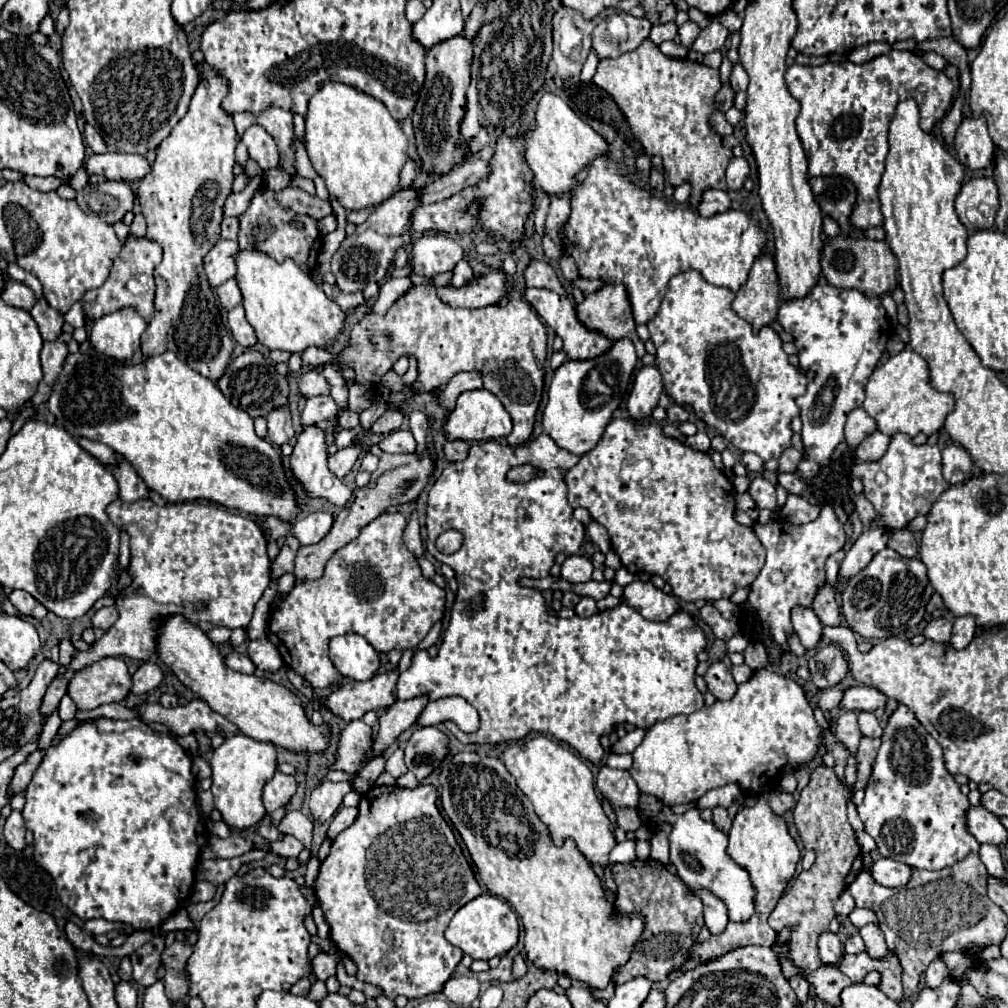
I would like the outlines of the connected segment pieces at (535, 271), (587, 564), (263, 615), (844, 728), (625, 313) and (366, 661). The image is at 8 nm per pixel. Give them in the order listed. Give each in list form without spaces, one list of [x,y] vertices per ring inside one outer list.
[[[546,261],[530,263],[526,273],[524,273],[524,277],[526,277],[526,285],[528,287],[546,287],[546,289],[558,293],[558,295],[568,295],[564,283],[558,279],[556,271]]]
[[[570,555],[564,563],[562,563],[562,579],[570,581],[570,583],[584,583],[590,581],[592,577],[592,561],[582,557],[582,555]]]
[[[271,580],[263,596],[255,606],[252,620],[247,627],[247,638],[256,640],[267,637],[269,611],[272,599],[274,598],[278,587],[277,580]]]
[[[844,711],[838,717],[838,721],[836,721],[836,735],[850,749],[850,753],[854,755],[856,753],[856,745],[858,745],[860,737],[862,737],[854,711]]]
[[[610,283],[586,295],[578,305],[578,317],[590,329],[600,329],[600,333],[604,333],[610,341],[630,337],[638,357],[642,359],[646,355],[644,341],[636,335],[636,321],[626,287],[622,283]]]
[[[356,633],[334,637],[328,657],[344,677],[354,681],[372,679],[380,667],[380,653]]]

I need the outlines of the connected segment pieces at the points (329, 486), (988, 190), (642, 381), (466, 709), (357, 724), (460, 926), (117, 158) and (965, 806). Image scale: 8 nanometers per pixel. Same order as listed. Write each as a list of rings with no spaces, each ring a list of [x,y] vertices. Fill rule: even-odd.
[[[308,425],[300,431],[300,435],[296,437],[296,445],[294,445],[294,453],[290,455],[290,467],[292,467],[292,473],[294,477],[302,483],[304,491],[310,495],[310,497],[326,497],[328,501],[336,501],[338,507],[344,507],[350,497],[352,497],[352,491],[334,475],[330,473],[328,469],[328,463],[326,463],[326,457],[328,457],[328,445],[326,445],[326,431],[318,425]]]
[[[976,177],[976,179],[970,179],[968,183],[962,185],[960,193],[956,195],[956,213],[958,213],[960,221],[968,229],[976,229],[976,227],[966,219],[966,209],[978,207],[980,203],[990,205],[990,217],[988,217],[988,221],[986,221],[984,227],[992,227],[994,225],[996,211],[998,211],[998,203],[1000,203],[998,185],[994,183],[992,177],[980,177],[980,179]]]
[[[648,365],[642,367],[636,373],[634,389],[632,389],[632,393],[628,397],[628,403],[626,403],[628,415],[634,421],[650,419],[654,407],[660,401],[662,391],[664,391],[664,385],[662,385],[662,377],[660,377],[658,367],[648,367]]]
[[[456,695],[430,701],[422,711],[418,725],[438,725],[446,721],[454,721],[464,733],[472,733],[478,729],[476,709],[468,701]]]
[[[362,719],[348,723],[342,729],[338,741],[338,761],[332,769],[342,769],[346,773],[358,773],[362,769],[362,757],[372,747],[372,727]]]
[[[484,893],[456,911],[446,929],[446,939],[452,945],[460,947],[472,959],[488,961],[496,955],[506,955],[518,943],[518,917],[514,909],[508,905],[508,901]]]
[[[102,153],[86,161],[90,175],[104,175],[110,181],[138,181],[150,173],[150,163],[138,153]]]
[[[898,703],[896,711],[888,717],[888,723],[884,727],[882,745],[878,749],[878,755],[872,767],[872,777],[866,785],[864,801],[858,807],[858,815],[864,823],[864,829],[868,835],[876,839],[880,855],[906,863],[914,869],[944,869],[948,865],[962,861],[970,853],[978,853],[980,843],[970,835],[968,825],[966,825],[968,809],[970,809],[968,797],[962,795],[960,785],[954,781],[954,775],[948,773],[944,767],[942,747],[920,725],[912,709]],[[910,759],[920,759],[920,771],[910,767]]]

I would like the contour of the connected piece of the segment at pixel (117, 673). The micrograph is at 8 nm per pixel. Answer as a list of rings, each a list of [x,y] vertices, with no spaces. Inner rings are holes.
[[[104,657],[74,671],[68,681],[68,695],[78,709],[90,711],[106,703],[122,701],[130,693],[130,673],[120,657]]]

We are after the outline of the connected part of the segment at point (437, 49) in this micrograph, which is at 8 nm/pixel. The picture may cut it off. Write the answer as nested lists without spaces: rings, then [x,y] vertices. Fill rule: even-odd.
[[[464,35],[440,41],[426,51],[426,81],[412,115],[416,147],[426,173],[444,175],[464,161],[464,153],[456,149],[456,141],[460,141],[460,117],[464,117],[464,93],[470,85],[470,65],[472,41]]]

